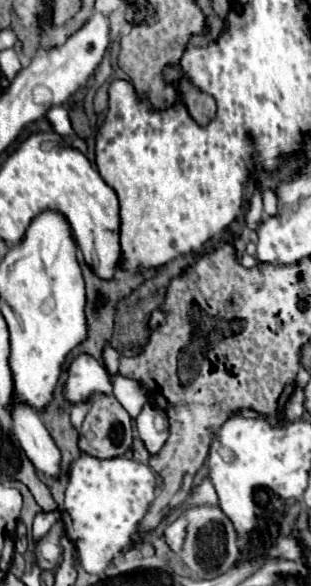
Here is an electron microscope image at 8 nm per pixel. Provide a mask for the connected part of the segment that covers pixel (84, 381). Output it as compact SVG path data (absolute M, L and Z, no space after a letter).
M79 354L67 368L67 382L63 384L63 390L71 404L91 402L95 394L111 394L111 388L111 378L105 366L91 354Z

